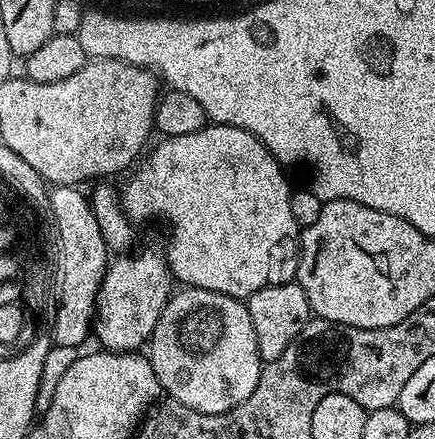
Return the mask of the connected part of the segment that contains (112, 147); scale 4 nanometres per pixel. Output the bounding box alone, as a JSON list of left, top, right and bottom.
[23,58,160,186]

